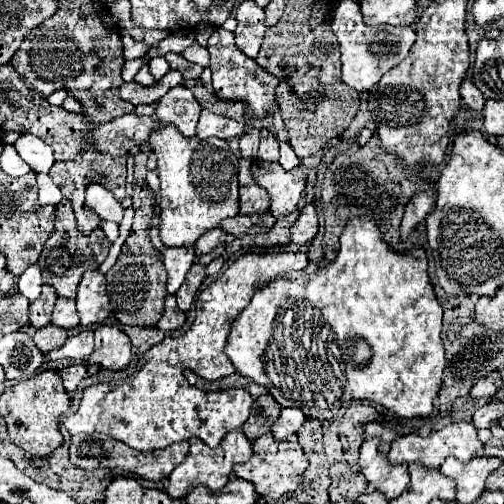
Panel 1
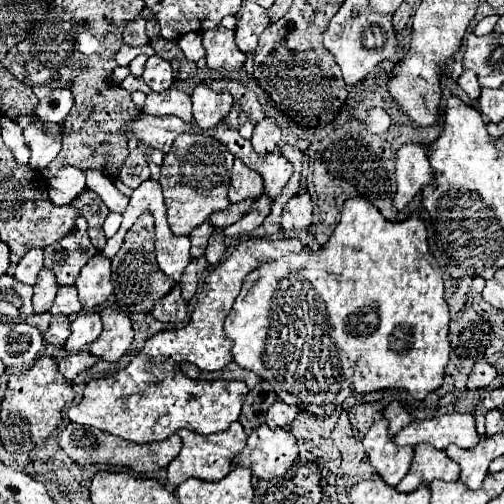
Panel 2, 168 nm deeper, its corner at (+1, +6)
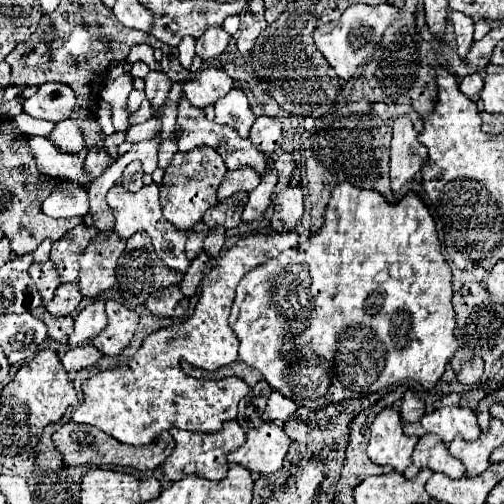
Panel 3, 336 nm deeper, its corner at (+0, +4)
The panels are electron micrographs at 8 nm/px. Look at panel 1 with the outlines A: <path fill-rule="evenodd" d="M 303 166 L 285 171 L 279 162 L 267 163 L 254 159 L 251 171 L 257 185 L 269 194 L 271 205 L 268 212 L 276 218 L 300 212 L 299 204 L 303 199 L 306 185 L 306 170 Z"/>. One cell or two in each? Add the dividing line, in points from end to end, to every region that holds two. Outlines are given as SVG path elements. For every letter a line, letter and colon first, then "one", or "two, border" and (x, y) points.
A: one

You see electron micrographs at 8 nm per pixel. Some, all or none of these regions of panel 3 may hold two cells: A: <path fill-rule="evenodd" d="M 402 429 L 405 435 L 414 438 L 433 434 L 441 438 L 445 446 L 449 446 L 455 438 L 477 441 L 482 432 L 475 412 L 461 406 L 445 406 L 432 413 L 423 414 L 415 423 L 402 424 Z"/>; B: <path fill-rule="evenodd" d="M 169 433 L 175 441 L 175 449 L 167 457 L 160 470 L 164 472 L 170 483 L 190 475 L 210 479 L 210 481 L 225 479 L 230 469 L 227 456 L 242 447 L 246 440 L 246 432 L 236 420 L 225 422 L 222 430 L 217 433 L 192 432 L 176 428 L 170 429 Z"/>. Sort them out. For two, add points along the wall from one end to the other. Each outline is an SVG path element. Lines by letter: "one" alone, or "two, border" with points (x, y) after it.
A: one
B: one

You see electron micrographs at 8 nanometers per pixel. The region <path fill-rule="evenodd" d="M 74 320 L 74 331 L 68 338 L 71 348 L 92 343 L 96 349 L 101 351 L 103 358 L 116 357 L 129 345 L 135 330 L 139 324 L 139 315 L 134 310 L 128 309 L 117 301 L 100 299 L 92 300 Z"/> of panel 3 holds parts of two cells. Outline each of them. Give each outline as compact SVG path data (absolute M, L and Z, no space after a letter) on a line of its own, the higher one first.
M92 300L74 320L74 331L68 338L71 348L90 344L101 331L105 330L108 317L105 311L105 302Z
M113 300L105 302L105 311L108 317L105 330L92 339L91 343L101 351L103 358L109 355L109 357L116 357L117 360L137 330L139 315Z

